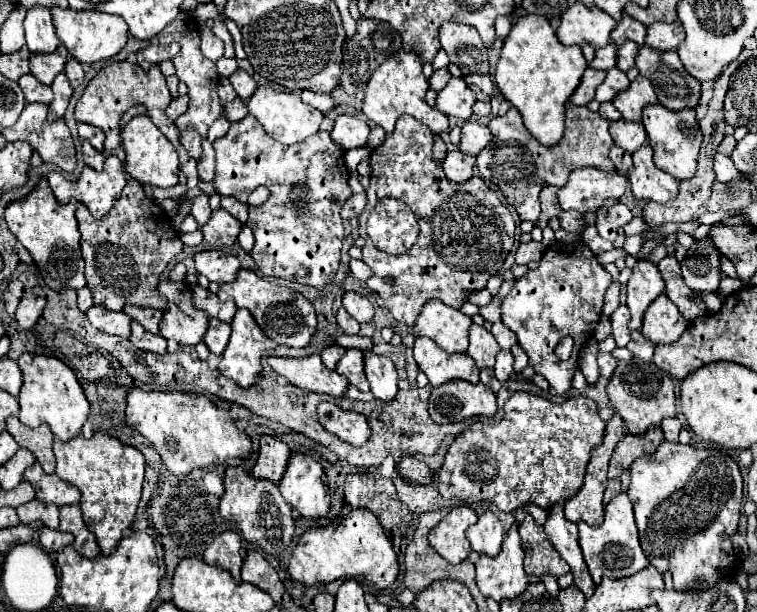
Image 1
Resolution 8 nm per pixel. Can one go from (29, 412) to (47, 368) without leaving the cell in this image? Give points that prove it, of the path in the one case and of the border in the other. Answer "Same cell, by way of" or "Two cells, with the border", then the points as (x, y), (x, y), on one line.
Same cell, by way of (43, 396)

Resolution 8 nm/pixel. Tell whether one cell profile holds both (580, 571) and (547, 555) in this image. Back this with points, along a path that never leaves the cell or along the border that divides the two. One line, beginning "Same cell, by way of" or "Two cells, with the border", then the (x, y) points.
Two cells, with the border (543, 526), (548, 537), (552, 540), (556, 551), (569, 565), (569, 571)

